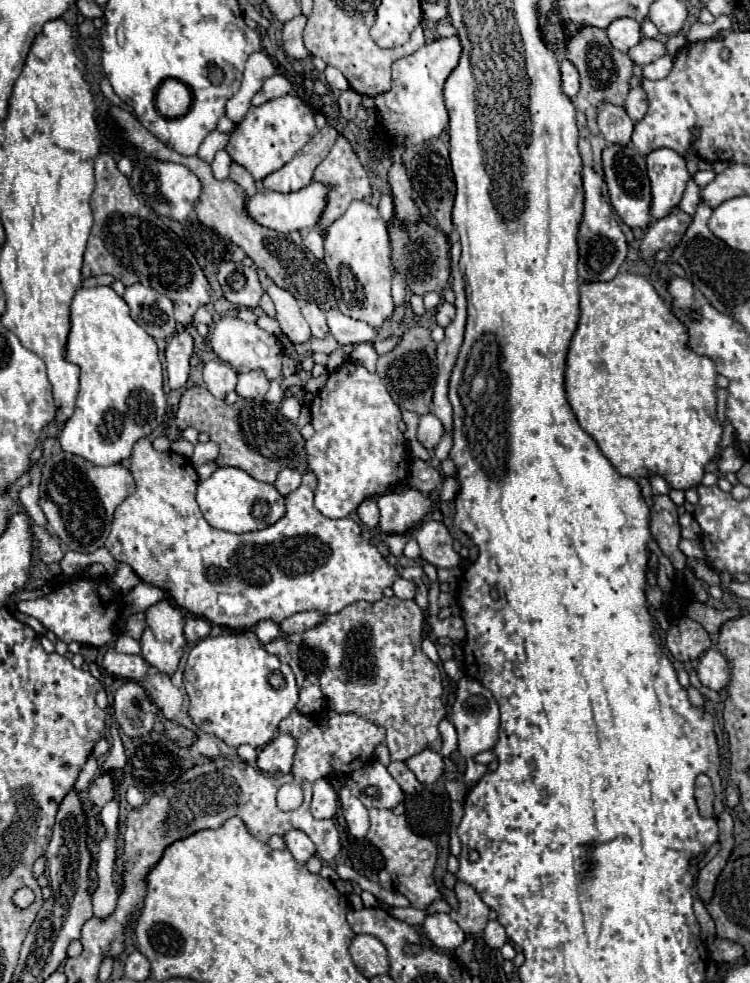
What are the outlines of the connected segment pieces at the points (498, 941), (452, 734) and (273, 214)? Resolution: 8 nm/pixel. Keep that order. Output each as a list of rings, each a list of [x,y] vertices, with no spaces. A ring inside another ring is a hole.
[[[490,922],[490,934],[484,934],[484,940],[490,948],[498,950],[506,944],[506,932],[498,922]]]
[[[442,720],[440,726],[438,726],[442,738],[444,738],[444,744],[442,744],[442,754],[444,756],[450,756],[452,750],[456,750],[456,730],[454,726],[448,722],[448,720]]]
[[[310,182],[306,188],[290,194],[272,192],[272,190],[260,190],[256,196],[248,198],[246,208],[248,214],[266,228],[278,230],[278,232],[292,232],[292,230],[304,230],[304,228],[316,228],[320,222],[320,216],[324,212],[324,204],[328,204],[328,186],[320,182]]]

